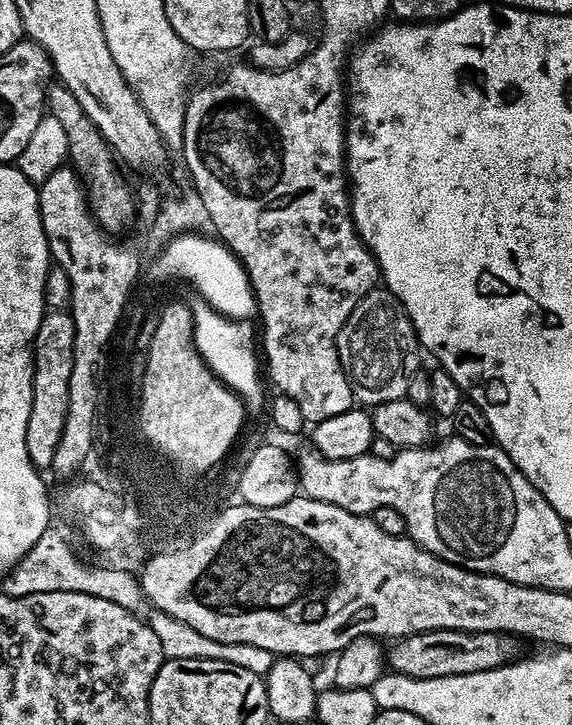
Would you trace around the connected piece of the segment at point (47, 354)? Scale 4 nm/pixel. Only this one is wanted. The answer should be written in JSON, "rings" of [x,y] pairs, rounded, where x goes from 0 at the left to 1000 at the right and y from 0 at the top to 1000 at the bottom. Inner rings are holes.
{"rings":[[[79,429],[56,473],[56,559],[52,582],[45,585],[45,621],[58,640],[72,648],[89,647],[108,588],[115,588],[115,568],[122,554],[122,510],[129,506],[129,444],[124,429]]]}

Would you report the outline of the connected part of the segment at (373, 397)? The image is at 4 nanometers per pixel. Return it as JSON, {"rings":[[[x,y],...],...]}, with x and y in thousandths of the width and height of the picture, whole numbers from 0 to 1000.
{"rings":[[[661,394],[619,422],[591,461],[587,476],[617,548],[631,559],[656,560],[712,548],[717,521],[736,506],[738,481],[717,439],[677,397]]]}

